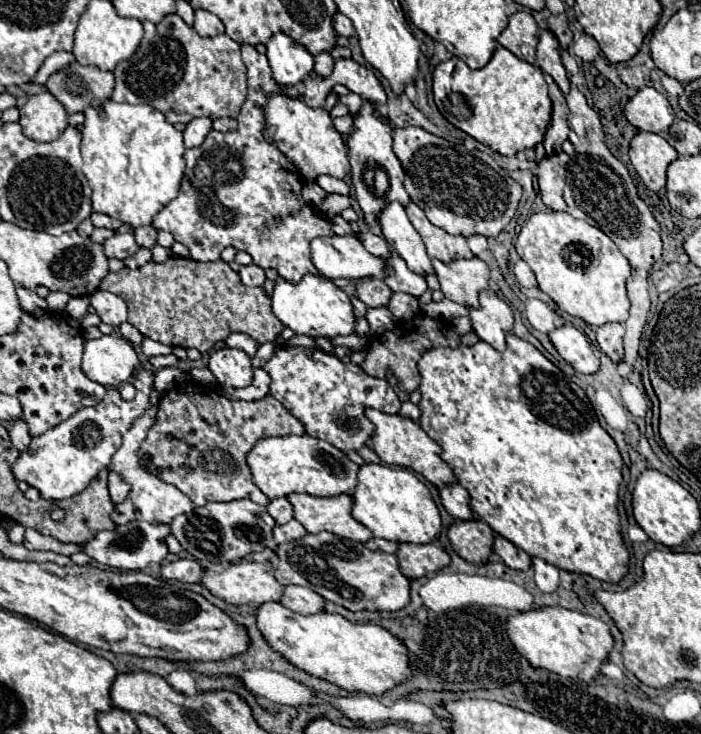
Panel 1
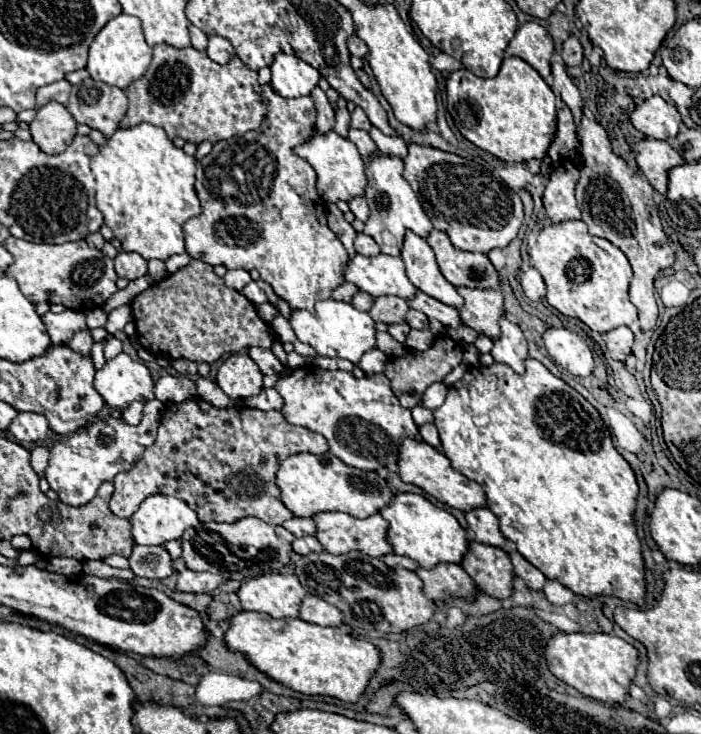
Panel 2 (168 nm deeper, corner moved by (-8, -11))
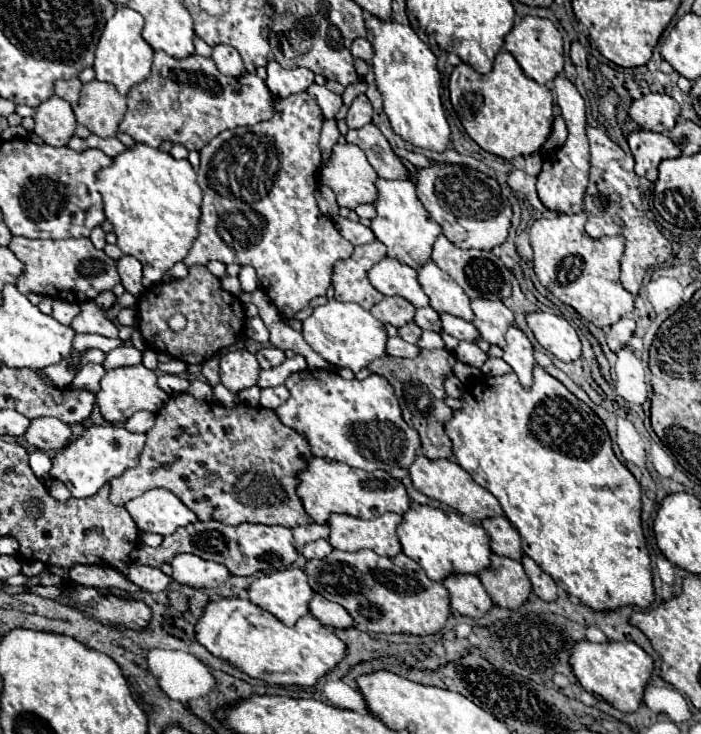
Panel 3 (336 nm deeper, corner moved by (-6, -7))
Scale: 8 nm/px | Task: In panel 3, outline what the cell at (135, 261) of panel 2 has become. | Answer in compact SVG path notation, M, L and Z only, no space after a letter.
M125 255L117 261L117 271L119 271L123 287L129 293L133 293L135 297L141 297L143 291L145 291L145 287L141 283L141 263L135 257Z

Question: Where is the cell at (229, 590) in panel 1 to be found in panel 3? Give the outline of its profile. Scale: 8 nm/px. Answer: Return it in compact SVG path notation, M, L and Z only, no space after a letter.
M297 567L257 577L247 593L251 603L269 611L285 625L293 625L299 617L307 615L307 603L313 597L307 575Z

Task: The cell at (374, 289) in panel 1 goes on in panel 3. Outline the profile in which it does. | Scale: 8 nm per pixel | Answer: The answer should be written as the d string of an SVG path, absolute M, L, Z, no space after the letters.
M383 297L383 301L377 303L371 309L371 313L381 323L391 323L393 327L403 327L405 323L413 321L415 307L403 297Z

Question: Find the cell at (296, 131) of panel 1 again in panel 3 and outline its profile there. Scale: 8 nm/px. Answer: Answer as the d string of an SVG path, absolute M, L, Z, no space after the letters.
M335 143L329 159L321 165L321 183L333 189L333 193L337 195L337 203L341 207L353 209L359 203L375 203L377 199L375 179L377 179L377 173L369 165L365 153L357 145L351 145L351 143Z

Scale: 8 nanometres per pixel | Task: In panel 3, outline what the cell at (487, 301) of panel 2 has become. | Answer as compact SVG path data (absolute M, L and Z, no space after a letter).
M471 299L471 307L475 313L473 325L481 333L481 337L499 347L505 345L505 331L513 325L513 313L503 305L503 301L495 299Z

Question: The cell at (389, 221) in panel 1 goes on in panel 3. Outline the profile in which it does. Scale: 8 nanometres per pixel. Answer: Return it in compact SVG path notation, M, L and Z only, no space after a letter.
M431 259L417 267L417 279L427 297L431 299L431 307L439 313L451 313L465 321L473 321L473 311L469 305L469 297L463 289L441 271Z

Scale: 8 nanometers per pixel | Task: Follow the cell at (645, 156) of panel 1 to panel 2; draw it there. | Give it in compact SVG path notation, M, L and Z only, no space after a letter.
M645 137L633 145L633 153L639 169L647 177L649 185L661 195L667 193L667 173L669 169L683 165L683 157L667 143L659 139Z

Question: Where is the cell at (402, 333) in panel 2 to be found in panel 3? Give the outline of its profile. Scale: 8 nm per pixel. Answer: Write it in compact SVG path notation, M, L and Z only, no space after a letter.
M407 323L407 325L399 327L397 333L399 333L399 337L405 339L407 343L417 343L417 339L421 337L421 329L419 329L415 323Z

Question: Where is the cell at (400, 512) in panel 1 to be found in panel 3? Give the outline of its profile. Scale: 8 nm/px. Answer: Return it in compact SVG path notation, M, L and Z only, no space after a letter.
M415 503L401 517L403 521L397 527L401 549L407 557L417 561L425 569L429 579L443 581L451 573L477 575L479 571L489 567L489 557L491 557L489 535L479 523L465 521L459 513L435 509L429 505L415 505Z

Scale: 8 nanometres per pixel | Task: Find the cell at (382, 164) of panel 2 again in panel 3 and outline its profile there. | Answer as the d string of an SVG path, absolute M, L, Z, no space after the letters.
M377 179L377 201L375 211L377 217L371 219L371 231L375 237L387 247L387 257L395 257L401 263L417 269L431 257L431 247L435 237L441 233L441 227L435 221L429 221L427 209L419 203L415 195L415 183L409 179Z

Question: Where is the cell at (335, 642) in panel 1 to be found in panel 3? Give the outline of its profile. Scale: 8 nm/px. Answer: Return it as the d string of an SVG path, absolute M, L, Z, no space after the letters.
M221 599L209 601L203 617L195 625L197 641L209 653L221 657L247 673L249 677L273 685L301 685L313 687L319 679L337 669L347 655L343 641L311 613L303 615L293 627L281 623L275 615L255 607L249 599Z

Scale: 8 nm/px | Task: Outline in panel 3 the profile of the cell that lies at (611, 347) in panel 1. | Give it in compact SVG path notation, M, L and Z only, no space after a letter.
M621 317L615 325L607 329L607 345L613 353L617 353L635 333L635 321L631 317Z

